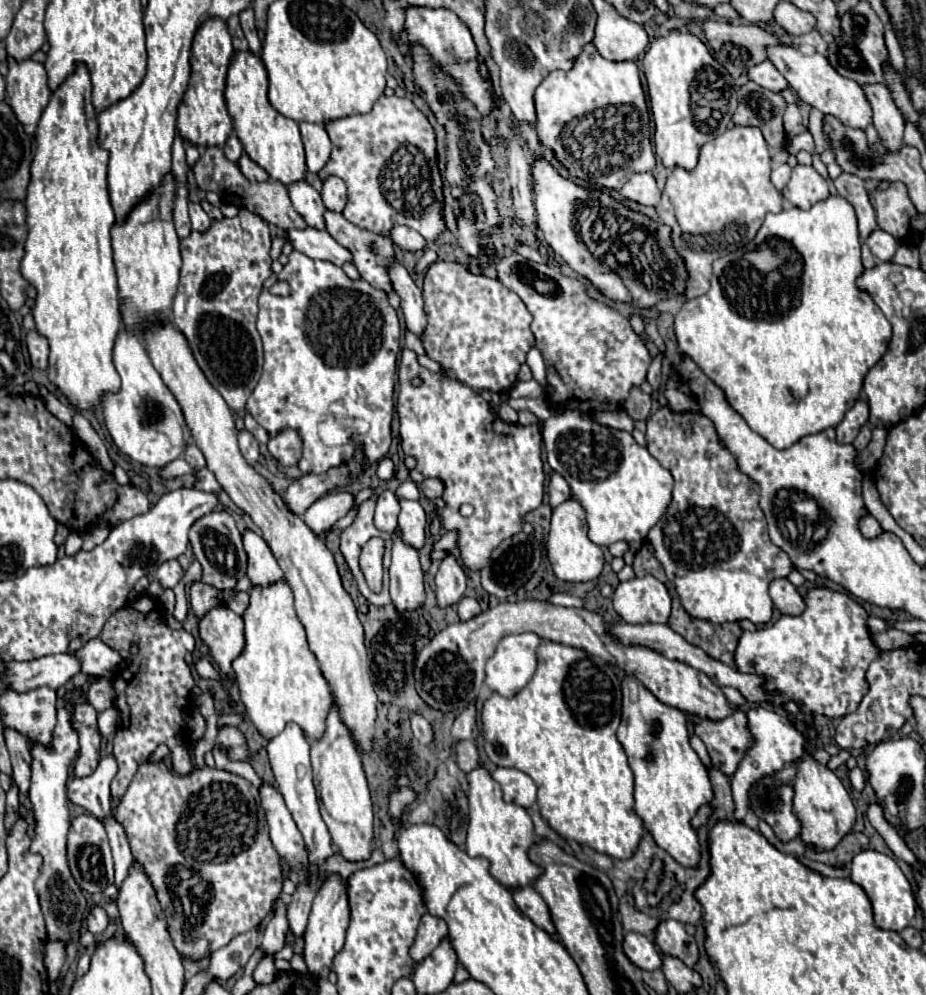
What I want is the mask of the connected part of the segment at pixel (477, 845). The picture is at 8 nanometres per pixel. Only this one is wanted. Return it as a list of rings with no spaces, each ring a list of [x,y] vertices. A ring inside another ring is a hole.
[[[477,767],[467,773],[469,783],[469,829],[465,851],[471,857],[485,857],[491,861],[491,875],[505,887],[523,889],[525,885],[533,885],[537,877],[541,877],[541,867],[529,861],[529,847],[535,843],[533,821],[527,811],[515,803],[505,803],[501,797],[501,789],[491,775]]]

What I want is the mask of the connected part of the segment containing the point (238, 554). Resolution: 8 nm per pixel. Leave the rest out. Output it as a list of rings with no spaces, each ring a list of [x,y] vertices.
[[[213,511],[201,517],[199,521],[195,521],[189,531],[189,541],[193,545],[193,553],[197,561],[203,567],[203,573],[201,573],[203,583],[223,591],[223,589],[233,589],[237,585],[237,579],[243,579],[247,575],[247,557],[245,557],[241,533],[227,511],[221,511],[221,513]]]

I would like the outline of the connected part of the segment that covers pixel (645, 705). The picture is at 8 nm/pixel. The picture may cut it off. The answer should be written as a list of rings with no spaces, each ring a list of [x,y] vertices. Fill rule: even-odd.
[[[625,677],[621,685],[623,719],[617,729],[617,739],[623,745],[635,775],[635,813],[661,849],[665,849],[679,865],[697,869],[701,845],[691,819],[703,803],[713,799],[713,785],[705,765],[689,745],[685,713],[661,703],[635,677]]]

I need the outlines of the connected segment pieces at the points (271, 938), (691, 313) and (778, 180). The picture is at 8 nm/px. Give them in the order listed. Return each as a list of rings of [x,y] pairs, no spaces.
[[[277,901],[275,915],[269,921],[269,925],[265,927],[263,941],[259,947],[265,953],[265,957],[273,957],[277,951],[281,951],[285,947],[285,939],[287,939],[287,931],[289,931],[285,913],[287,913],[287,907],[281,901]]]
[[[829,195],[809,211],[789,207],[781,213],[767,213],[741,259],[729,253],[713,263],[713,285],[715,281],[717,285],[733,281],[733,285],[711,287],[705,295],[687,301],[675,315],[679,353],[691,357],[723,389],[729,405],[747,425],[775,449],[787,449],[801,437],[837,427],[843,415],[857,403],[865,375],[885,355],[891,341],[889,321],[873,299],[857,289],[857,277],[863,271],[857,217],[851,203],[843,197]]]
[[[785,163],[785,165],[779,165],[773,169],[773,175],[771,175],[771,181],[773,185],[781,191],[785,187],[785,183],[789,181],[789,175],[791,175],[791,167]]]

